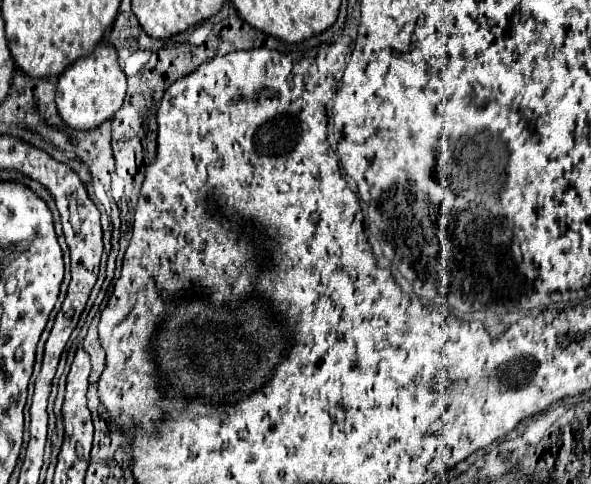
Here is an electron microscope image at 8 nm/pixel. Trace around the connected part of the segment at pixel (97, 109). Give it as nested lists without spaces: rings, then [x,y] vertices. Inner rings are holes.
[[[98,45],[90,55],[78,59],[58,77],[56,107],[62,121],[72,129],[96,129],[112,119],[122,107],[126,95],[126,75],[118,65],[118,55],[112,45]]]

